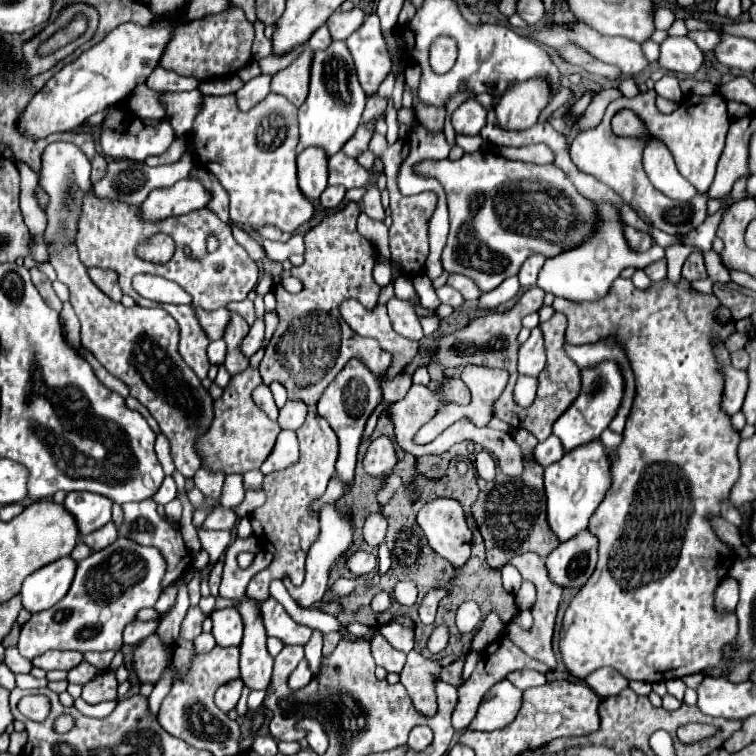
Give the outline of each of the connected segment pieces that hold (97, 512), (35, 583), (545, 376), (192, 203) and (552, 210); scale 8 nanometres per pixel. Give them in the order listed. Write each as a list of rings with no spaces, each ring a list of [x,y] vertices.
[[[88,492],[66,494],[64,508],[72,514],[80,536],[94,532],[112,520],[110,516],[112,502],[108,502],[108,498],[100,494],[88,494]]]
[[[66,556],[30,574],[20,590],[22,608],[36,614],[60,602],[72,584],[74,572],[76,562],[70,556]]]
[[[556,312],[548,322],[540,324],[540,330],[544,332],[544,340],[546,340],[548,362],[538,376],[538,398],[528,410],[560,410],[560,414],[564,414],[565,410],[578,398],[578,392],[580,392],[580,368],[568,358],[568,354],[564,354],[566,316]]]
[[[186,178],[186,186],[174,186],[174,194],[150,194],[140,206],[144,218],[168,218],[204,208],[210,202],[210,192],[200,180]]]
[[[478,150],[472,154],[464,154],[460,160],[426,160],[418,164],[416,170],[424,176],[436,178],[446,192],[450,236],[442,252],[444,270],[470,276],[472,280],[476,280],[482,292],[490,292],[508,276],[516,276],[528,256],[542,254],[544,258],[552,258],[556,254],[562,254],[564,250],[570,250],[572,246],[580,246],[580,242],[588,240],[596,230],[596,202],[584,198],[556,164],[514,162],[490,150]]]

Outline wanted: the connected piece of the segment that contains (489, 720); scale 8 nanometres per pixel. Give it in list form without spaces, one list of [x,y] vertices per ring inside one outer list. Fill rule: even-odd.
[[[509,680],[498,682],[496,686],[492,686],[492,690],[488,690],[488,694],[484,694],[476,718],[468,728],[492,732],[508,726],[520,710],[522,694],[523,691],[518,690]]]

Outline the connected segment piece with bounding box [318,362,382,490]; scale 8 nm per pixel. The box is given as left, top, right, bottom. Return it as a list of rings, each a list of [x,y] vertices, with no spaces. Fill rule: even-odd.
[[[348,362],[340,370],[340,374],[328,384],[328,388],[324,390],[324,394],[318,400],[318,414],[328,420],[328,424],[332,426],[332,430],[338,434],[338,440],[340,440],[340,456],[336,462],[336,472],[340,474],[340,478],[344,482],[344,490],[348,490],[354,480],[356,454],[358,454],[364,424],[366,424],[368,416],[372,414],[372,410],[380,402],[382,402],[380,380],[362,362]]]

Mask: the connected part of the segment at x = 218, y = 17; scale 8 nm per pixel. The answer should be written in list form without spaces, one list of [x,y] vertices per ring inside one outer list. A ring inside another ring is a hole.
[[[230,4],[228,12],[206,14],[200,20],[190,20],[188,26],[180,26],[176,34],[172,34],[172,42],[164,48],[160,58],[160,66],[172,70],[182,76],[194,76],[198,80],[214,78],[214,76],[232,76],[252,58],[252,40],[254,26],[246,20],[244,12]]]

